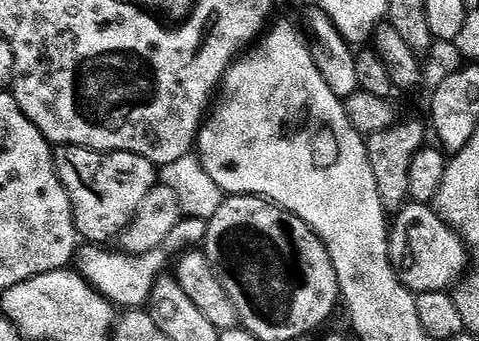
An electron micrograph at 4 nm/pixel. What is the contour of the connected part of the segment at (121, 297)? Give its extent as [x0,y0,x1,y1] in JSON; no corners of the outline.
[73,243,168,309]

